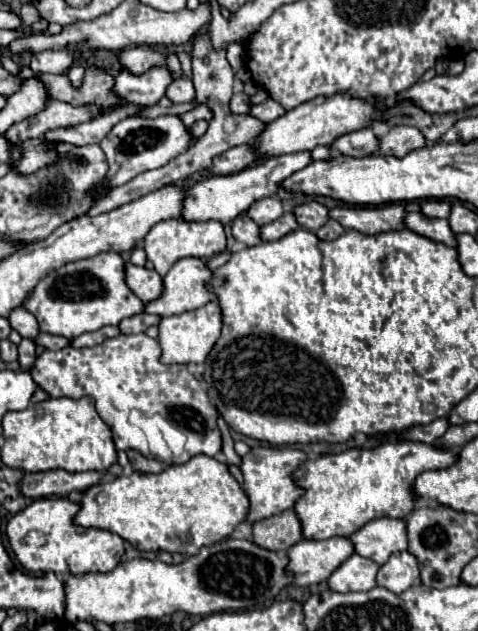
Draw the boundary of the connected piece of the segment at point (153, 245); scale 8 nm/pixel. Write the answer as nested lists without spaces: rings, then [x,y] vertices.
[[[183,217],[159,221],[145,235],[145,253],[147,259],[155,265],[155,271],[163,277],[177,259],[183,257],[199,257],[209,259],[217,253],[225,251],[225,231],[219,221],[185,221]]]

